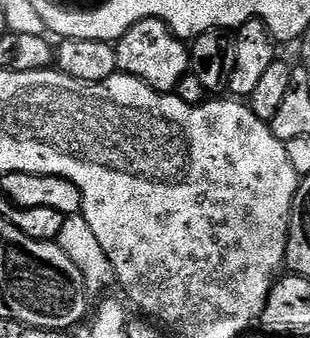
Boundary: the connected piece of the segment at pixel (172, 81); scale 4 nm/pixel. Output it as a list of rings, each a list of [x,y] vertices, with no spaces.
[[[157,18],[138,20],[138,24],[134,24],[121,38],[117,38],[114,45],[117,71],[142,80],[159,94],[173,93],[178,80],[182,80],[182,76],[190,72],[189,47],[185,39],[178,37],[166,23]]]

